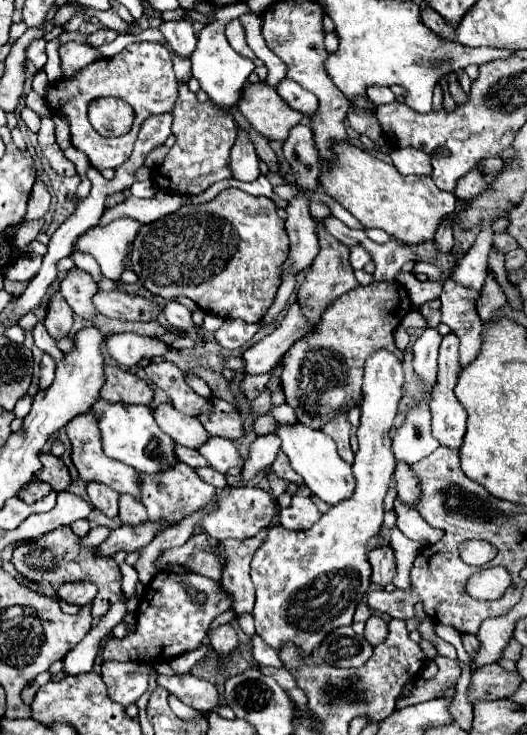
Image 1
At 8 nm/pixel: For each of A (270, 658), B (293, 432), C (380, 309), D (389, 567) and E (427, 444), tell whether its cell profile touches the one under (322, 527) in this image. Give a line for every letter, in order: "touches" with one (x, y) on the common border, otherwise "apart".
A: touches (266, 643)
B: touches (354, 488)
C: touches (364, 364)
D: touches (370, 565)
E: touches (393, 451)

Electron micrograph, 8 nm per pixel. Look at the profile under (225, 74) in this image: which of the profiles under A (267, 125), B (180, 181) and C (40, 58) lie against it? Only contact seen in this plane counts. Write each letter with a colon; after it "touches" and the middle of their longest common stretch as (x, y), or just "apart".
A: touches (241, 95)
B: touches (218, 107)
C: apart

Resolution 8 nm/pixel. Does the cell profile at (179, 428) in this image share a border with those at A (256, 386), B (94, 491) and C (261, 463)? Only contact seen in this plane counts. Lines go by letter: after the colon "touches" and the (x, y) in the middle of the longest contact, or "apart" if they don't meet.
A: apart
B: apart
C: apart

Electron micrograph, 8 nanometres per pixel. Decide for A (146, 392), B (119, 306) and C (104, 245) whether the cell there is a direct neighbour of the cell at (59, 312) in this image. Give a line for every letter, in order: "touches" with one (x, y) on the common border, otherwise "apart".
A: apart
B: apart
C: apart

